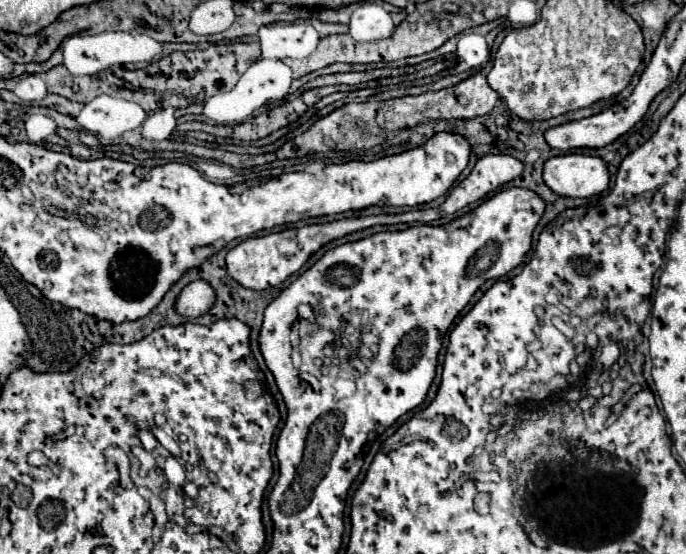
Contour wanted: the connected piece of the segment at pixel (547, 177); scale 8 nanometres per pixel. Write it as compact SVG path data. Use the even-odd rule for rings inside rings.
M569 153L545 161L543 181L555 195L593 197L609 187L609 171L601 157Z

